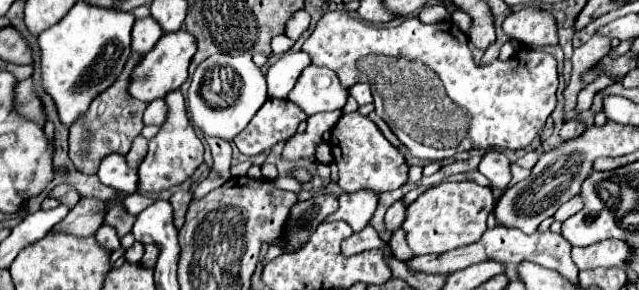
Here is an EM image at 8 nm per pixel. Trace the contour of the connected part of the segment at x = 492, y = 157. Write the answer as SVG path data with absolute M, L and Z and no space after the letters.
M491 150L483 156L483 160L479 164L479 172L491 182L493 188L499 188L499 190L505 190L511 180L509 160L499 150Z

